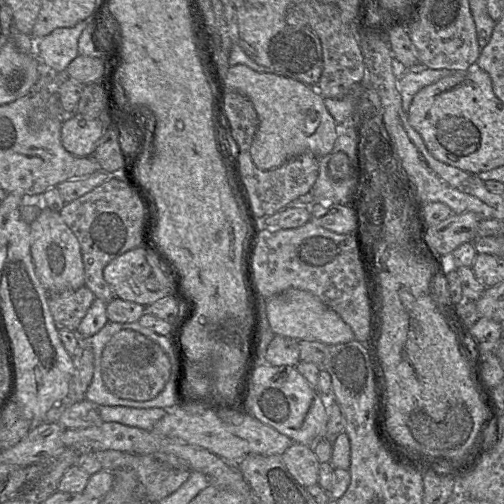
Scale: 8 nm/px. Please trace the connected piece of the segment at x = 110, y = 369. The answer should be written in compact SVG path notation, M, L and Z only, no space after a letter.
M123 329L114 334L102 351L101 376L106 388L115 396L135 401L155 398L170 379L171 363L168 355L146 336Z

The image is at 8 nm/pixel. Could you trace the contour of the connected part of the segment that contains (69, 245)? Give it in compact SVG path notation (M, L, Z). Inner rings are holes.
M43 208L39 216L29 225L31 229L30 250L35 272L47 292L61 293L84 286L84 265L80 244L60 213Z

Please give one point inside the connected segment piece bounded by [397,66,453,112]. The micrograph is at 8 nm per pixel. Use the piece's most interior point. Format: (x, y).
(411, 81)

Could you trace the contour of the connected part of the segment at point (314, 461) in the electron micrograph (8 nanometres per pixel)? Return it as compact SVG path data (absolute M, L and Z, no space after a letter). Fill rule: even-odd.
M293 442L281 457L287 470L302 486L307 488L318 483L320 462L313 446Z

